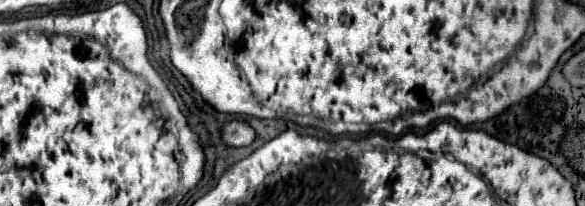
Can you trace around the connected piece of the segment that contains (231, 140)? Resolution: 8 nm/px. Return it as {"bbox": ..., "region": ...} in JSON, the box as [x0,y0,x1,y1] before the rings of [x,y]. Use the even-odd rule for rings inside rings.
{"bbox":[223,120,255,146],"region":[[[233,120],[223,126],[223,140],[229,146],[249,146],[255,140],[255,130],[241,120]]]}

